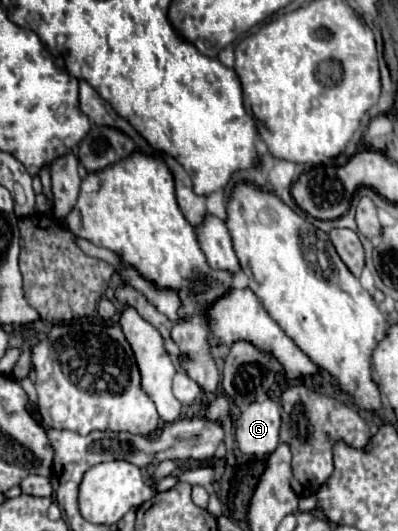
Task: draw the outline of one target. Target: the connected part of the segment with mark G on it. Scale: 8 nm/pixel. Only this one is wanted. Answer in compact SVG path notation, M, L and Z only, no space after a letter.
M273 398L253 402L235 424L239 450L249 456L269 456L279 444L281 406Z

